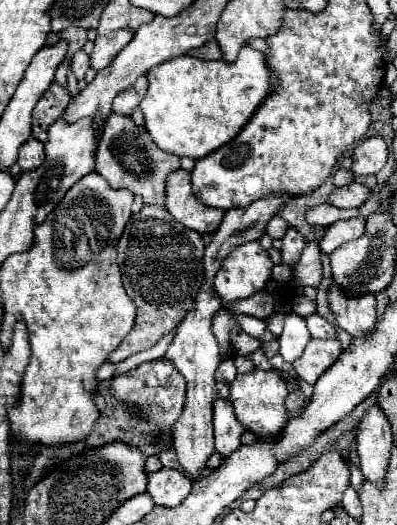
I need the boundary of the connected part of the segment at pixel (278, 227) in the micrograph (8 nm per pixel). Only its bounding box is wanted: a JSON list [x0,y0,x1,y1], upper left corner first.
[267,216,289,238]

